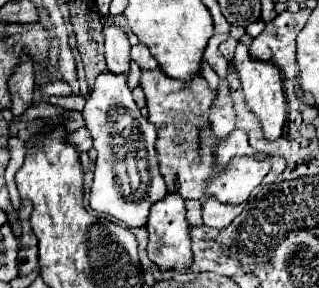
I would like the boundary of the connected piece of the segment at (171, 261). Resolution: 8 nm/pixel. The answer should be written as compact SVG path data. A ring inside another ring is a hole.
M167 193L165 199L155 203L151 207L151 215L147 221L149 231L149 245L147 253L149 259L161 269L161 271L187 271L193 263L193 249L191 249L191 235L189 235L189 223L185 219L185 201L177 193Z

